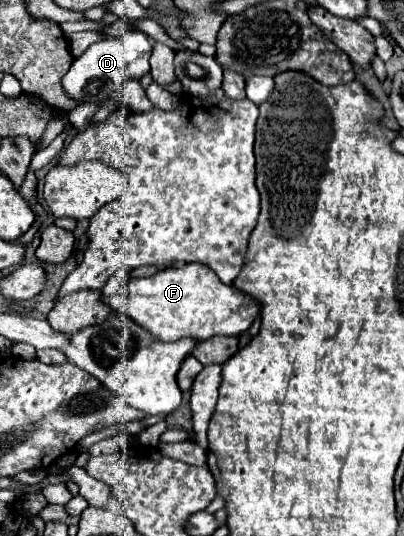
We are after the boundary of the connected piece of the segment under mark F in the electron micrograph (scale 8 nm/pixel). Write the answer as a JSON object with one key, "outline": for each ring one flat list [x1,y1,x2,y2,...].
{"outline":[[182,264,148,278,130,278,122,294,102,296,102,302,114,314,126,314,138,326,144,326,154,340,162,342,180,338,202,342,214,336,238,336,250,328,260,310,258,302,222,284,216,272,204,264]]}

